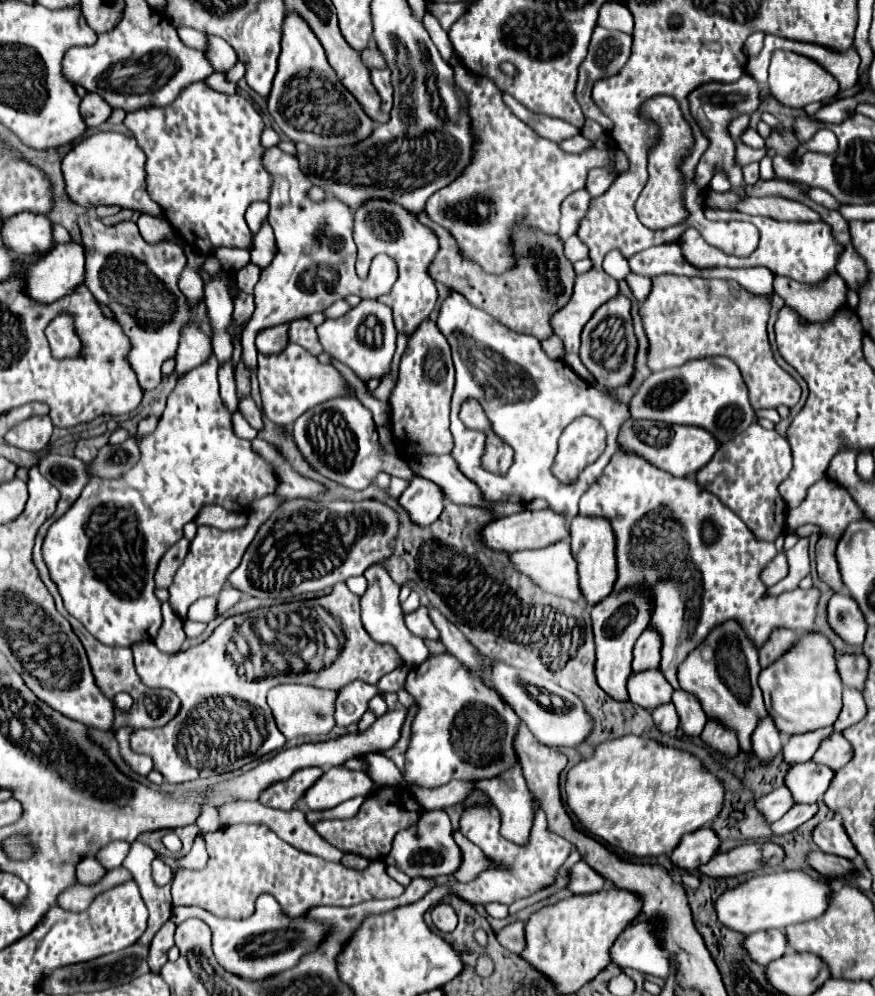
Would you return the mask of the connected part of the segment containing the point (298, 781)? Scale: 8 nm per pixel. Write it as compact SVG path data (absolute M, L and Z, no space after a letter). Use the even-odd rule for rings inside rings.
M303 768L295 772L295 776L291 776L289 780L283 780L267 788L259 798L259 802L275 810L285 810L285 812L293 810L295 804L303 798L303 794L321 778L321 774L323 774L321 768Z

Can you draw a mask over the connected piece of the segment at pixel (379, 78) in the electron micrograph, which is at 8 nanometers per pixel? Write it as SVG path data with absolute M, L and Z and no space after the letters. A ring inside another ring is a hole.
M371 68L371 82L383 100L383 112L389 112L393 106L393 86L389 68Z

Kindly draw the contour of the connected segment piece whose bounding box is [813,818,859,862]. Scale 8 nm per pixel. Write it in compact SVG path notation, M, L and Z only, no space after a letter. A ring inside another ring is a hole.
M839 818L825 820L815 826L813 830L813 842L819 846L819 850L835 856L843 856L849 860L859 860L859 854L855 852L855 846L851 844L843 824Z

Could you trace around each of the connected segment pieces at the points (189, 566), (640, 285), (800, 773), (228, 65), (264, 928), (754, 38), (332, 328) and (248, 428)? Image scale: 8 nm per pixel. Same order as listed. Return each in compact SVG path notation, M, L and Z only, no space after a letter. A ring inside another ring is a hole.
M271 494L265 496L263 500L255 502L255 508L251 508L249 512L249 524L247 528L239 528L235 532L223 532L223 530L215 530L211 526L199 526L197 534L191 540L189 546L189 554L183 562L183 566L179 568L175 582L169 588L169 603L173 612L179 612L179 616L185 620L187 616L187 608L203 598L203 596L217 596L221 590L221 584L225 584L225 580L229 578L229 574L241 564L241 558L245 554L245 550L249 548L249 544L253 542L255 534L259 532L261 524L285 502L283 496L279 494Z
M629 274L627 276L627 282L629 282L629 286L631 286L631 290L633 290L633 294L635 294L635 298L637 300L645 300L647 296L649 296L649 292L651 292L651 278L647 278L647 276L637 276L637 274Z
M809 760L803 764L795 764L787 772L785 784L791 790L791 794L795 796L795 802L811 804L811 802L817 802L825 794L833 776L835 776L835 772L831 768Z
M209 36L209 50L205 54L217 72L229 72L237 62L237 54L233 46L229 46L225 40L215 36Z
M261 894L255 902L253 916L245 920L215 918L213 914L195 906L174 907L171 920L179 925L187 918L196 916L205 920L213 932L213 952L217 962L231 974L243 976L247 980L259 980L295 968L305 954L311 954L319 948L319 944L327 938L327 932L331 928L327 922L313 920L307 914L297 918L287 916L271 894Z
M755 32L755 34L751 34L751 36L747 38L747 42L745 42L745 52L747 52L749 58L753 58L753 56L757 56L757 54L761 52L761 48L763 48L763 38L765 38L763 32Z
M361 300L361 304L351 308L345 316L321 324L317 334L325 352L347 364L361 380L383 378L391 372L391 360L395 354L397 330L391 320L391 310L385 304L379 304L377 300Z
M235 412L233 414L233 426L235 426L235 434L239 438L245 438L245 440L253 440L257 436L257 430L241 416L241 412Z

